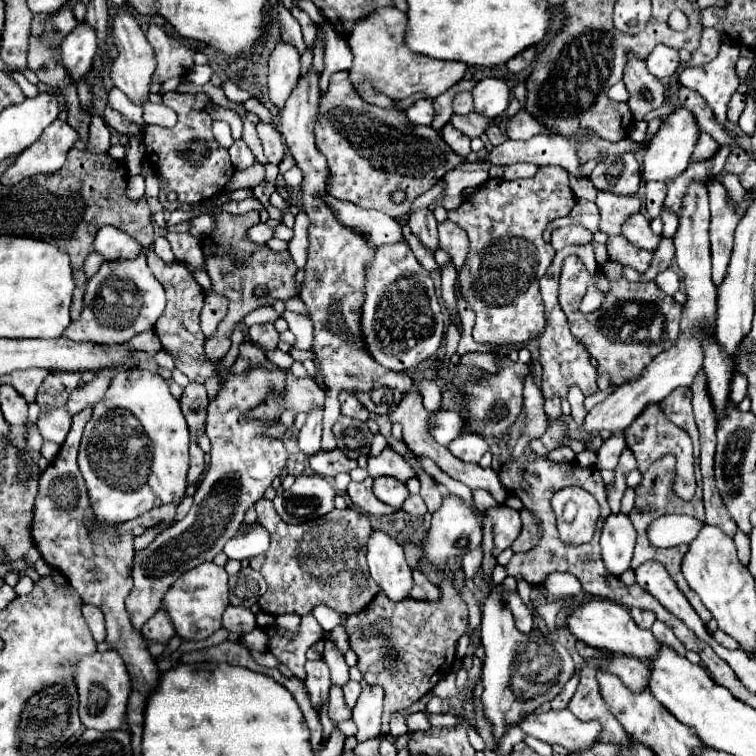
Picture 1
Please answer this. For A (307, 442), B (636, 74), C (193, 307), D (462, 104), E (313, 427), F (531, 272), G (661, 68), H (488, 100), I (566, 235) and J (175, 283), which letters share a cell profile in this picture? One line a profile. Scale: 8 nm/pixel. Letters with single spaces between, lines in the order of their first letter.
A E
B
C J
D
F
G
H
I

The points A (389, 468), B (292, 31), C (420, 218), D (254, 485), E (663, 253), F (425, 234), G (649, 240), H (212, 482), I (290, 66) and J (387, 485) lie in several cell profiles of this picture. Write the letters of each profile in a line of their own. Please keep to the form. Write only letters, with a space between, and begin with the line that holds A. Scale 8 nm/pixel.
A
B
C F
D H
E
G
I
J

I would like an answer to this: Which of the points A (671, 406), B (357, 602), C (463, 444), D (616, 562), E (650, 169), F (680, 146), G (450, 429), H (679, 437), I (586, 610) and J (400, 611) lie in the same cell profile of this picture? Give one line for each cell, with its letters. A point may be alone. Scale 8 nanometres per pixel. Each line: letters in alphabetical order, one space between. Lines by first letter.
A
B
C
D
E F
G
H
I
J

